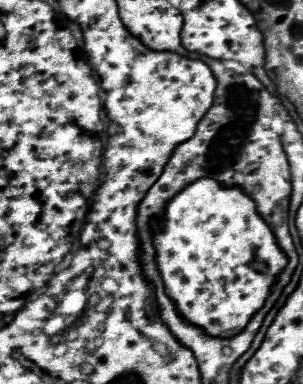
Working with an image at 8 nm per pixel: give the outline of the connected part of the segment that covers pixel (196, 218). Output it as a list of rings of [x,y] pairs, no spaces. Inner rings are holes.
[[[211,178],[189,184],[167,204],[163,222],[155,224],[155,246],[157,266],[169,298],[175,300],[179,312],[191,324],[199,324],[205,332],[211,332],[211,336],[233,336],[241,332],[247,320],[263,306],[271,284],[287,264],[271,228],[257,214],[255,202],[239,188],[223,188]]]

